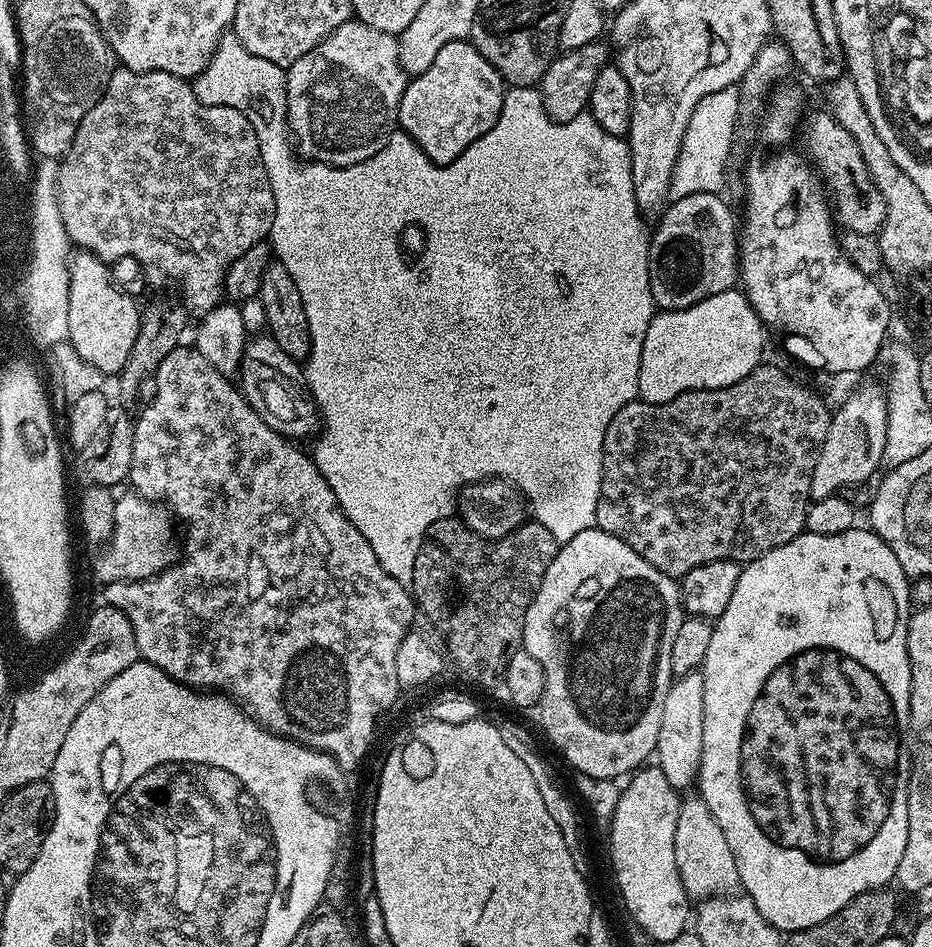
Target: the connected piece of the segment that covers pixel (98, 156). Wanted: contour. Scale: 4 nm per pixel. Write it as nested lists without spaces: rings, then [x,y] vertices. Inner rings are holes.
[[[123,66],[117,67],[96,105],[82,118],[72,139],[72,145],[59,161],[60,169],[55,169],[56,201],[62,226],[66,228],[69,240],[77,249],[92,252],[100,262],[115,262],[127,256],[136,259],[141,266],[144,280],[148,279],[156,288],[162,287],[163,284],[177,284],[180,287],[180,296],[184,299],[183,307],[189,313],[192,311],[196,312],[195,314],[203,314],[221,303],[224,296],[224,279],[234,258],[246,254],[250,246],[269,239],[274,222],[274,194],[260,153],[256,124],[248,121],[249,113],[225,104],[206,106],[206,102],[198,102],[196,92],[191,86],[185,87],[184,100],[180,100],[180,87],[182,81],[174,74],[135,72]]]

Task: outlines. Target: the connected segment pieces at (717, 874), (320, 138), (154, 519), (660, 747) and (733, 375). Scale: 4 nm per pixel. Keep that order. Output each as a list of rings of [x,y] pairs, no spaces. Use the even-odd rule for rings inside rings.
[[[699,798],[681,799],[678,810],[678,830],[674,830],[674,846],[680,878],[689,897],[704,898],[709,894],[720,894],[728,883],[737,879],[734,854],[730,850],[730,842],[726,842],[726,834],[722,834],[722,826],[714,822],[714,814]]]
[[[353,18],[338,26],[320,44],[302,58],[287,65],[284,89],[286,90],[286,128],[294,141],[294,148],[305,161],[321,166],[345,168],[362,162],[388,141],[398,124],[400,103],[406,83],[406,73],[398,58],[397,37],[382,30],[374,30]]]
[[[120,496],[114,506],[114,530],[110,541],[112,557],[96,564],[96,576],[101,585],[117,584],[119,580],[149,580],[173,563],[172,520],[167,507],[143,496]]]
[[[697,670],[685,676],[675,677],[665,694],[664,700],[659,701],[662,710],[662,722],[658,730],[658,742],[654,753],[655,763],[666,774],[666,782],[678,790],[685,790],[697,783],[700,774],[700,763],[702,762],[702,682],[704,681],[703,671]]]
[[[729,290],[714,294],[689,308],[660,310],[646,326],[646,338],[642,342],[642,362],[638,370],[639,399],[651,404],[670,402],[678,394],[691,388],[725,388],[750,374],[762,363],[765,325],[761,324],[756,311],[750,306],[748,297],[740,290]]]

